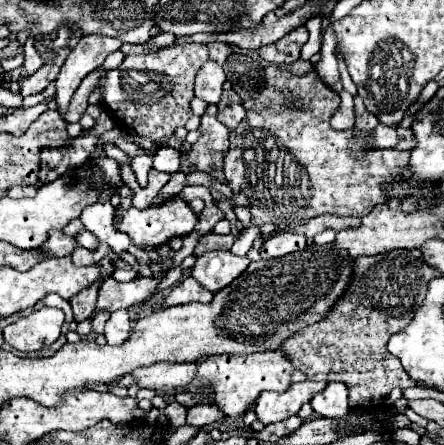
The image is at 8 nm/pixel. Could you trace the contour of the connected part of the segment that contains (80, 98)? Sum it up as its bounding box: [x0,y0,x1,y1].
[64,71,104,123]

